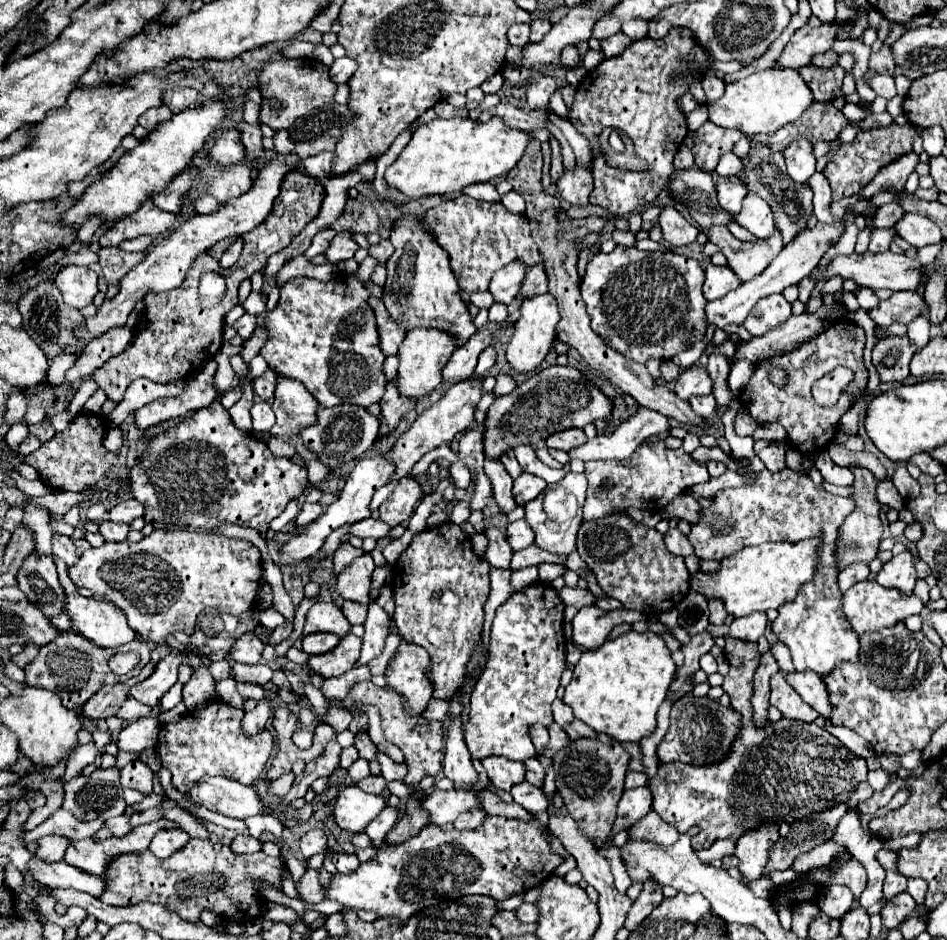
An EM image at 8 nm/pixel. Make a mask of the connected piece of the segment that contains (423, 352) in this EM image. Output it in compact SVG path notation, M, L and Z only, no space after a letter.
M415 328L407 332L405 340L401 342L397 356L399 356L399 366L397 366L397 388L405 398L421 398L427 396L431 390L437 388L441 382L441 370L447 364L455 350L455 340L449 334L443 334L441 330L433 328Z

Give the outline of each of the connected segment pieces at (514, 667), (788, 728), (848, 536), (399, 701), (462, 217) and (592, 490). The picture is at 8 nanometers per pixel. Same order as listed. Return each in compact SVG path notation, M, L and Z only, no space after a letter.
M535 582L525 590L513 592L507 602L503 602L493 618L489 660L471 692L469 724L465 728L465 744L473 760L487 756L505 756L509 760L525 760L537 756L531 738L529 724L551 724L551 702L557 698L559 678L565 670L565 636L563 636L563 602L559 594L547 582Z
M727 636L725 658L727 658L727 662L729 662L729 672L723 676L721 688L731 696L731 708L737 710L737 712L743 716L743 728L741 728L741 732L739 732L739 736L737 736L737 740L735 740L735 744L733 744L733 748L731 748L731 752L729 752L729 758L725 758L723 762L713 764L713 766L689 766L689 764L681 764L681 762L661 764L661 766L657 768L657 774L649 780L649 788L651 788L651 794L653 794L653 810L655 810L667 824L675 826L679 834L689 834L689 836L691 836L691 846L693 846L693 850L709 848L709 846L711 846L715 840L719 840L719 838L735 838L735 840L737 840L741 834L745 834L747 830L757 828L761 822L777 822L777 824L789 822L789 824L791 824L791 822L795 822L795 820L801 820L801 818L805 818L807 814L817 812L817 810L813 810L813 802L809 802L809 798L825 798L825 802L847 802L849 796L853 794L853 790L855 790L863 780L867 780L867 764L865 764L865 760L863 760L861 756L849 752L837 738L833 738L827 730L819 728L817 724L803 724L803 722L797 722L797 720L787 720L787 718L783 718L783 720L777 722L777 724L769 722L765 728L755 728L755 726L753 726L753 720L751 720L749 698L751 698L751 678L753 678L753 672L755 672L755 668L757 668L757 664L759 664L759 650L757 650L757 644L755 644L755 642L735 640L735 638Z
M855 464L849 466L849 470L855 476L853 494L851 494L851 498L855 502L855 510L845 518L845 522L841 526L839 552L837 552L839 568L845 568L845 566L849 566L853 562L871 562L879 552L879 542L881 542L881 536L883 536L883 526L881 526L881 520L879 520L881 504L877 502L877 494L875 494L875 488L877 488L875 476L869 470L859 468Z
M369 680L359 682L351 688L351 692L345 698L345 706L351 710L353 716L359 714L359 710L353 710L353 704L375 704L381 710L383 716L383 732L385 738L403 750L405 764L409 768L409 774L405 776L407 784L417 784L423 776L437 776L441 770L441 758L443 758L443 724L441 722L429 722L423 716L409 716L403 712L403 698L389 690L389 688L375 688Z
M469 196L443 200L439 206L425 212L423 224L449 254L451 270L457 276L459 288L465 292L485 292L493 272L513 260L525 262L527 266L541 262L541 254L529 236L529 220L523 214L509 212L501 202L477 202Z
M663 440L641 444L633 452L633 456L623 462L613 460L585 462L585 476L589 482L583 506L585 520L597 520L609 514L619 514L629 506L649 512L661 512L663 506L667 506L677 494L711 478L705 464L695 462L683 448L679 450L667 448Z

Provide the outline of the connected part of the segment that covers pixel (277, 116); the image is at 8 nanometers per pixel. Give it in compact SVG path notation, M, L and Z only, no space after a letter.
M311 58L273 60L261 70L261 74L257 78L259 78L259 92L263 96L259 122L267 124L275 132L293 126L293 122L297 118L305 116L309 110L313 110L317 106L333 104L333 94L337 88L329 78L329 68Z

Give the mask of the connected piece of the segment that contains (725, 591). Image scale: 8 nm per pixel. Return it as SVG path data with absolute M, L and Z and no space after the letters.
M817 538L801 540L797 544L789 542L767 542L761 546L747 546L745 550L721 560L721 566L713 572L691 574L691 590L703 594L707 600L721 600L727 614L733 618L747 616L751 612L765 612L769 608L779 608L787 600L795 598L801 584L813 578L817 566Z

